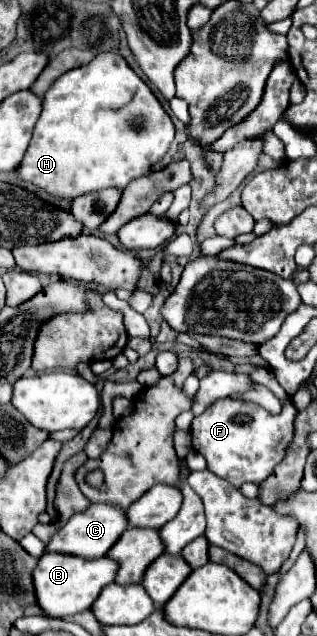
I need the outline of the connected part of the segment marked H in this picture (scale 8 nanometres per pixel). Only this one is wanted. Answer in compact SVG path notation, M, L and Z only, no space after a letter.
M102 52L90 64L68 70L68 74L62 74L52 84L44 96L42 114L34 126L30 146L16 168L16 176L62 200L74 200L82 194L106 188L126 190L128 182L152 172L154 162L158 164L164 158L172 140L174 124L152 90L136 76L120 54Z

